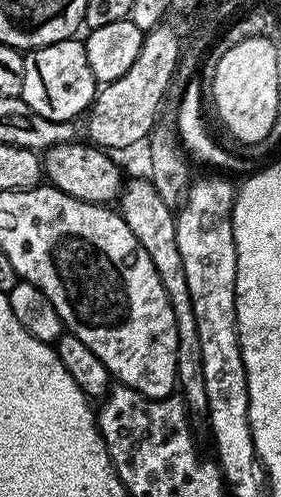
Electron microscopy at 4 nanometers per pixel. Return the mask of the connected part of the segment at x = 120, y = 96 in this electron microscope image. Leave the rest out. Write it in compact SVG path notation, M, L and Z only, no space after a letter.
M163 23L143 36L140 55L136 63L115 81L107 81L97 90L96 100L88 110L85 136L93 144L107 150L126 149L137 141L145 142L154 123L159 118L159 109L170 77L176 71L180 36L170 23Z

